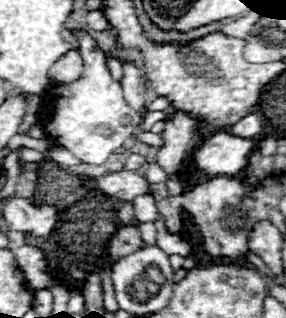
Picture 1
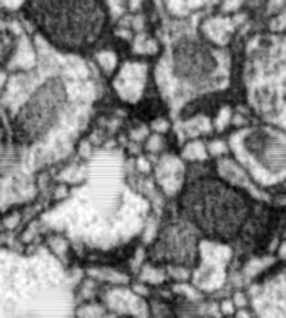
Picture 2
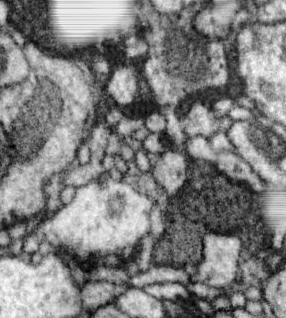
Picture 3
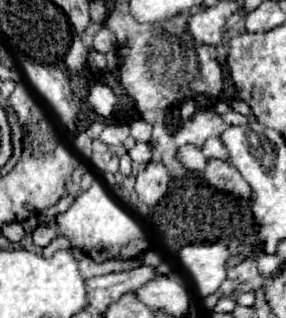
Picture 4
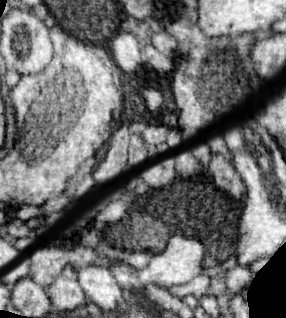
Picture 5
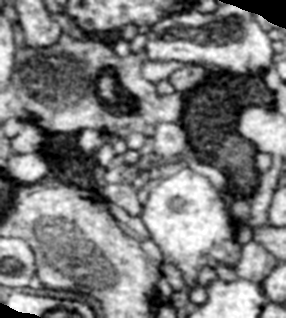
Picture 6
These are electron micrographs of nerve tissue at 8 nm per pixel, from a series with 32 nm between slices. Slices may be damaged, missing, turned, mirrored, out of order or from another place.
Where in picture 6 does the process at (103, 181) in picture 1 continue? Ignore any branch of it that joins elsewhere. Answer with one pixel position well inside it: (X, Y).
(170, 139)

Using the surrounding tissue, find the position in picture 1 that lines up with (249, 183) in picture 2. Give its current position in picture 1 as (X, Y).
(112, 261)

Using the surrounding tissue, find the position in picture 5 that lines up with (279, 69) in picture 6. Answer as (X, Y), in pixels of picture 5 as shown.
(238, 269)

